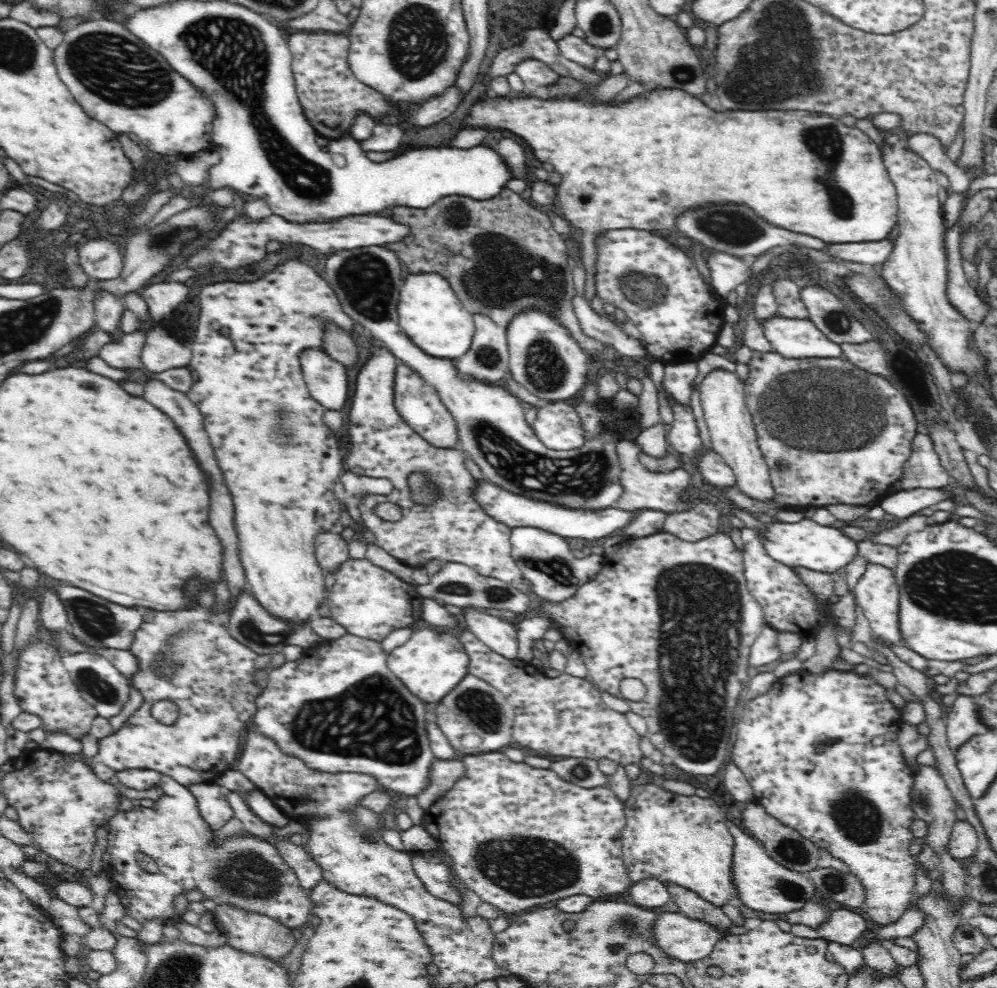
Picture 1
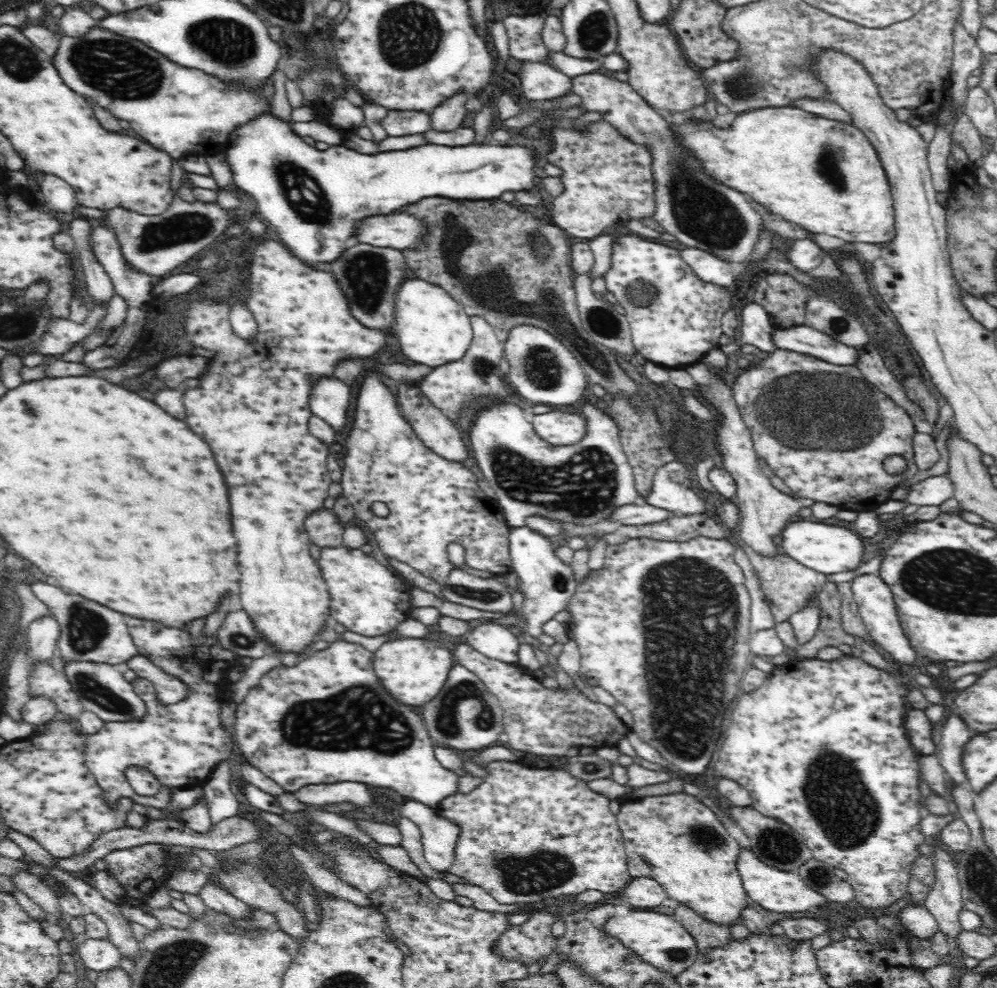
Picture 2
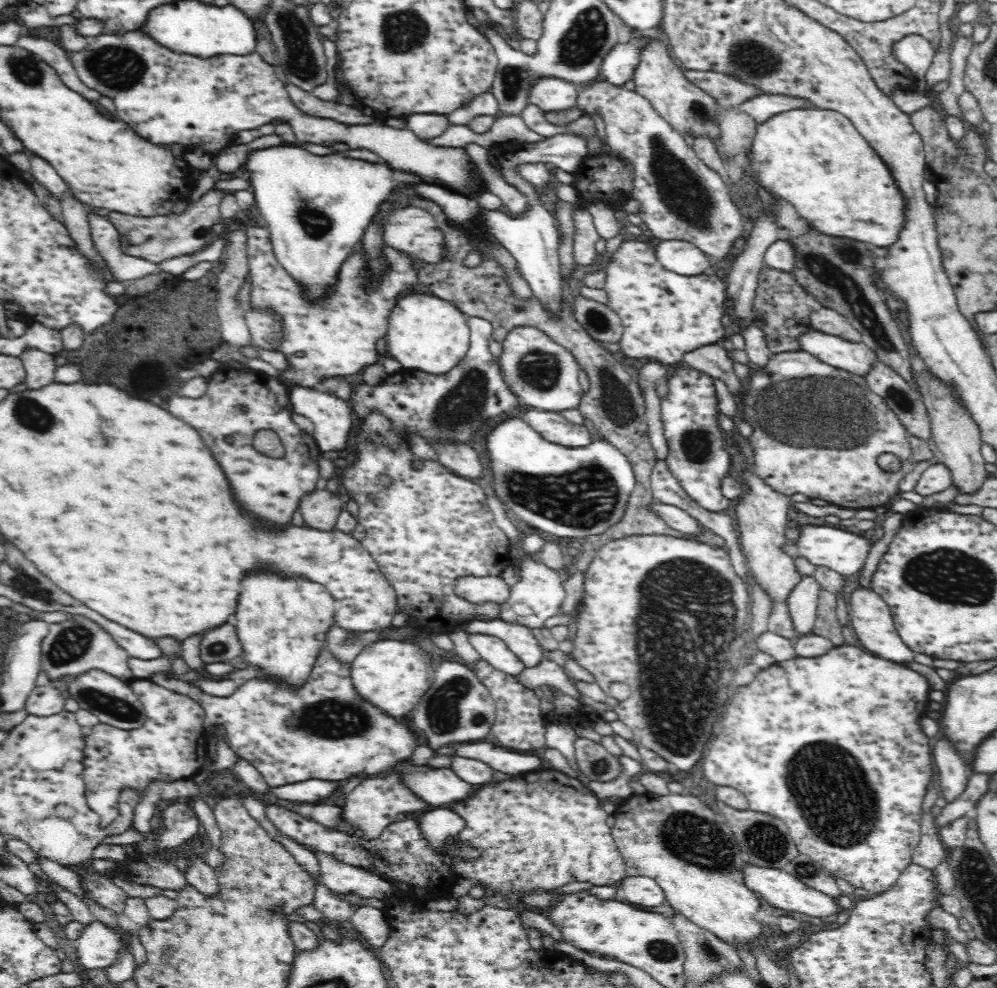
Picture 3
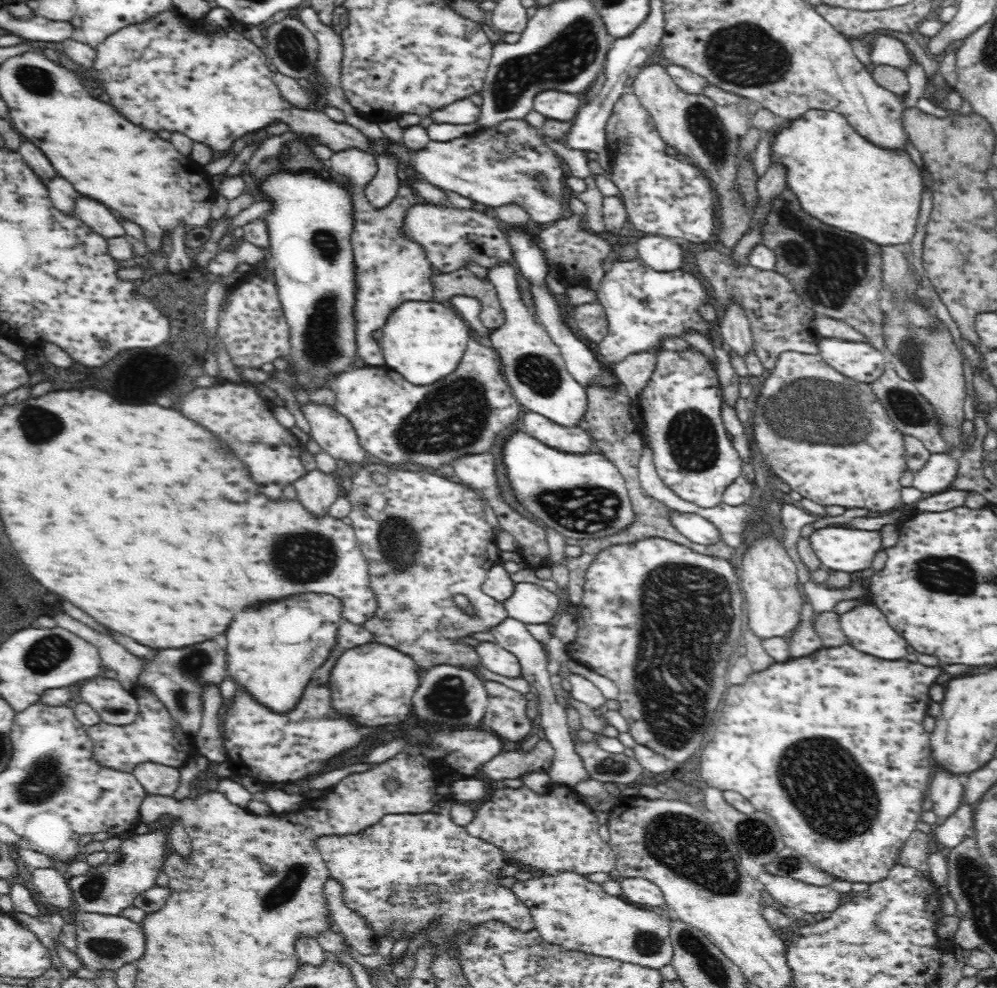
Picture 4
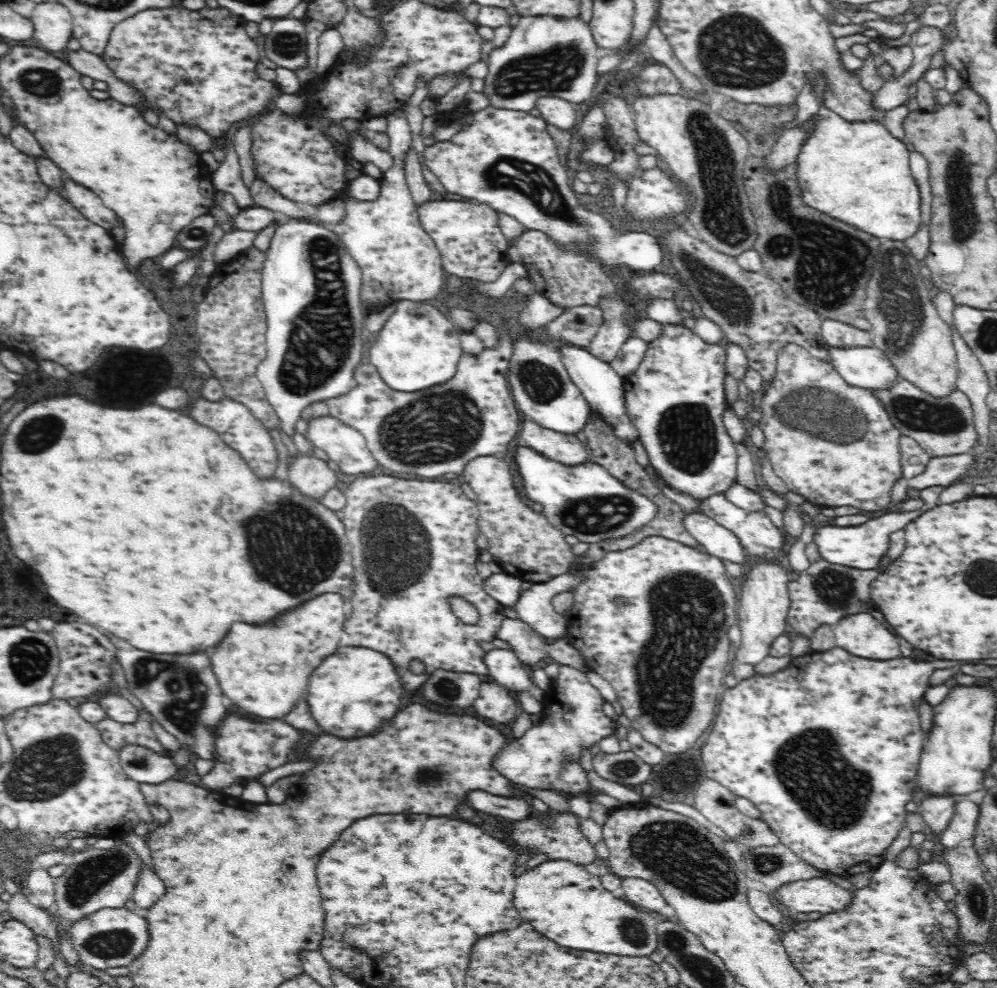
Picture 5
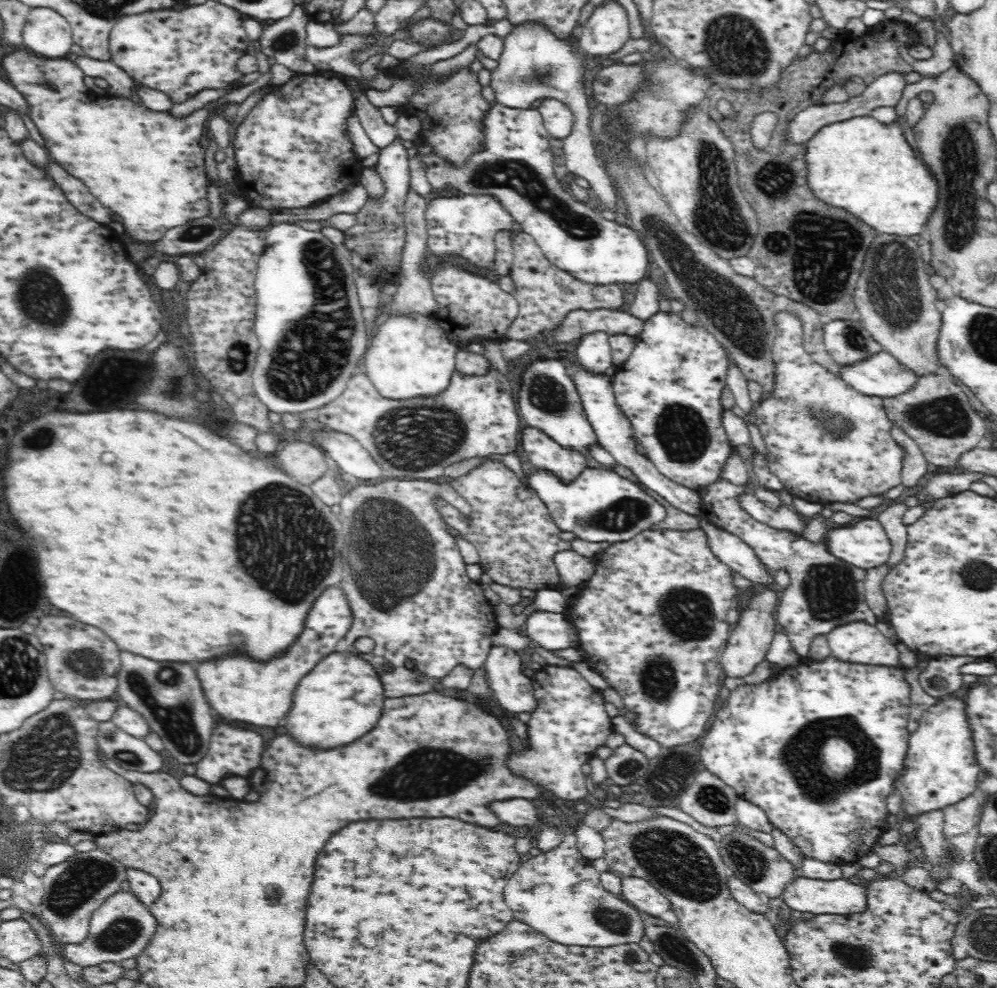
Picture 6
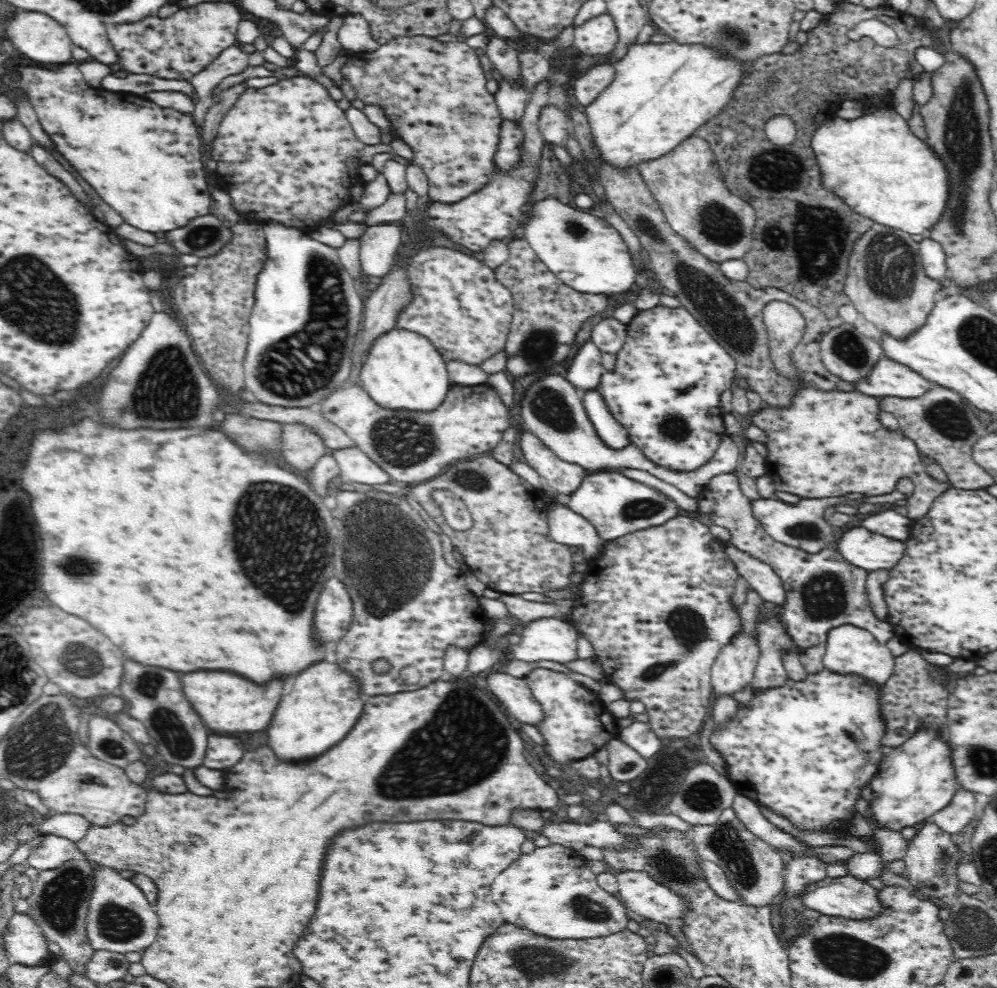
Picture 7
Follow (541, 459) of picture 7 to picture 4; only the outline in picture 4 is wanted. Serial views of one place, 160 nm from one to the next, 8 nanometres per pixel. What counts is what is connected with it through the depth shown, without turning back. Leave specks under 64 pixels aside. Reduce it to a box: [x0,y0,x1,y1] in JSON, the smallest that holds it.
[520,414,594,454]

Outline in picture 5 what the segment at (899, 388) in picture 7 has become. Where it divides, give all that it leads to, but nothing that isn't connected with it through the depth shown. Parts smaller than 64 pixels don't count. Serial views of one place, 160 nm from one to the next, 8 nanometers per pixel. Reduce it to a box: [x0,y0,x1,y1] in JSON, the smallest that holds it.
[828,347,899,391]

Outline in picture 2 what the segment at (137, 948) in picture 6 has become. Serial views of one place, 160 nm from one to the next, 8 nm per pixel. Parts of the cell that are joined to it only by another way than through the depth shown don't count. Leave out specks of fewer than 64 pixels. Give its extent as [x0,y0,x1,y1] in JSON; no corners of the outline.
[78,939,121,972]

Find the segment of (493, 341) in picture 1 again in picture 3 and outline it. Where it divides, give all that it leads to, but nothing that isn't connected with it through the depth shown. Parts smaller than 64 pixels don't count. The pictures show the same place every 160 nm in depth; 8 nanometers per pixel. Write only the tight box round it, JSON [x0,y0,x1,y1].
[350,317,518,443]

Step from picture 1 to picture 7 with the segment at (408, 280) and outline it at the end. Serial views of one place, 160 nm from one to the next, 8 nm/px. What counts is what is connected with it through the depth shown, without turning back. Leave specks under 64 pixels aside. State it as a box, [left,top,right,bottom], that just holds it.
[360,328,451,411]

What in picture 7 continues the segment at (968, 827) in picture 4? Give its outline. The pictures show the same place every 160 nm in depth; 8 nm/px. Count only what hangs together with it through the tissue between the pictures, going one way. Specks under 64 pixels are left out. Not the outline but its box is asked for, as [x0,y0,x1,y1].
[929,789,979,835]

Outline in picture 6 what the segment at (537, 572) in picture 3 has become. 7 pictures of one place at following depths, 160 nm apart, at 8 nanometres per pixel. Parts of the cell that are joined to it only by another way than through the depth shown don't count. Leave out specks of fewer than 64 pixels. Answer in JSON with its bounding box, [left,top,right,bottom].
[526,549,595,650]

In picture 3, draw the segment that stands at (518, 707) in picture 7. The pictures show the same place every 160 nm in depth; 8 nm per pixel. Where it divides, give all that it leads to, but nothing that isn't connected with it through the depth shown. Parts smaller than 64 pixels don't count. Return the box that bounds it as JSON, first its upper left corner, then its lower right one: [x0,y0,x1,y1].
[468,634,525,676]

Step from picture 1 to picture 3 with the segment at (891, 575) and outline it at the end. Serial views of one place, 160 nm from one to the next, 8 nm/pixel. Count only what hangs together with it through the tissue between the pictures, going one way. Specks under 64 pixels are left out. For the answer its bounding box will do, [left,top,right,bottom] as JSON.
[849,586,914,664]

